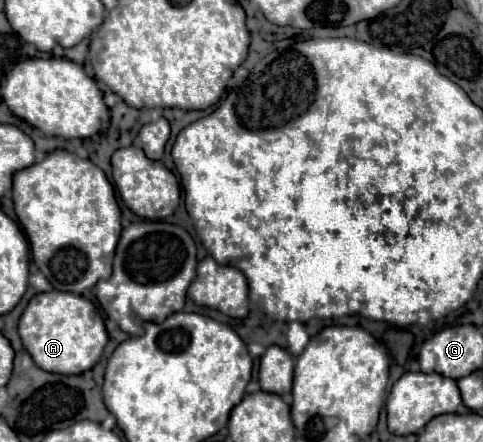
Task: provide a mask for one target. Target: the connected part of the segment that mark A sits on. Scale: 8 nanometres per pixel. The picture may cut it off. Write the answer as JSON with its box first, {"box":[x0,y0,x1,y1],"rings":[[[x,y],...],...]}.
{"box":[18,290,108,374],"rings":[[[56,290],[36,294],[28,302],[18,324],[18,334],[36,366],[54,374],[82,374],[90,370],[108,342],[104,320],[90,300]]]}

